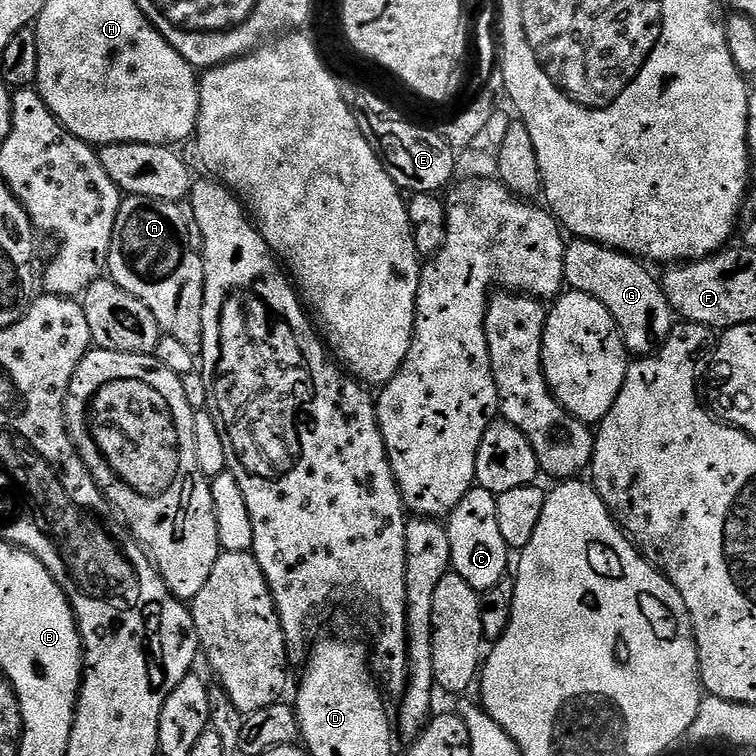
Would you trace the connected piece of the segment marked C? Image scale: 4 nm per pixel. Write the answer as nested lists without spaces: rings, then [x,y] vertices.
[[[479,486],[472,487],[447,517],[446,527],[450,538],[451,571],[458,573],[472,589],[483,594],[509,575],[510,549],[502,538],[502,530],[498,530],[498,506],[491,492]]]

